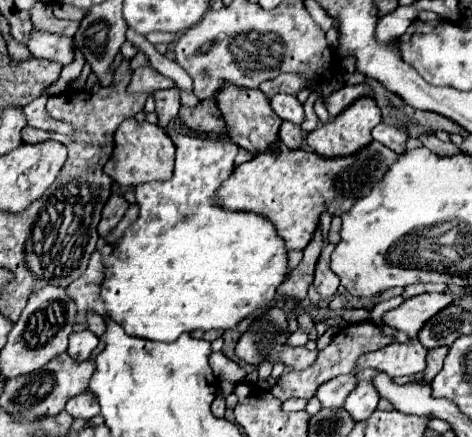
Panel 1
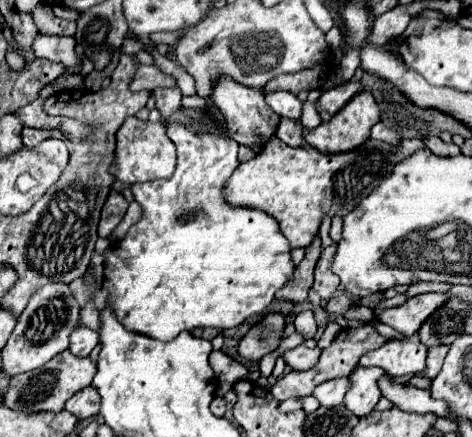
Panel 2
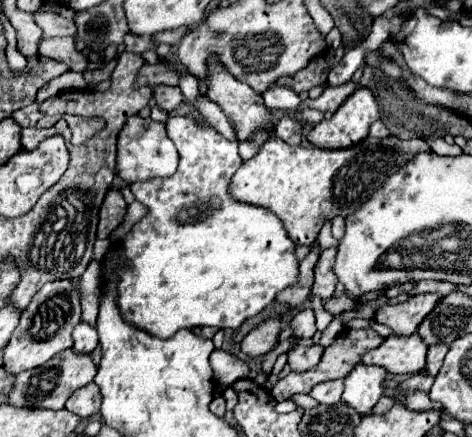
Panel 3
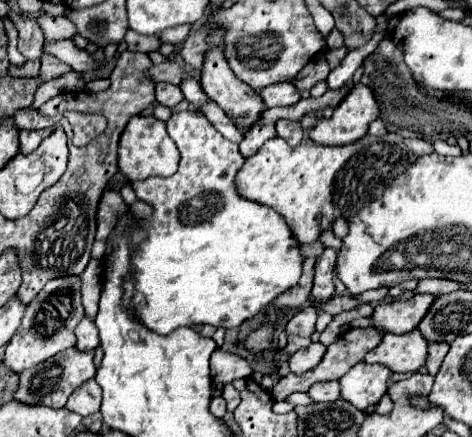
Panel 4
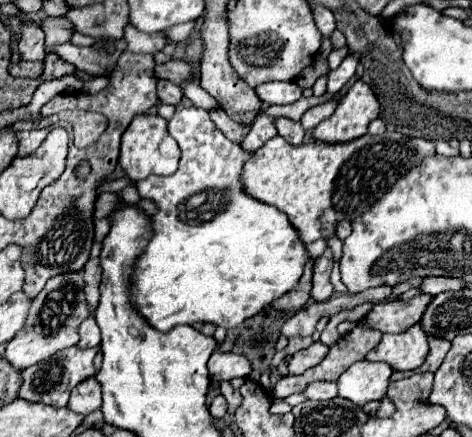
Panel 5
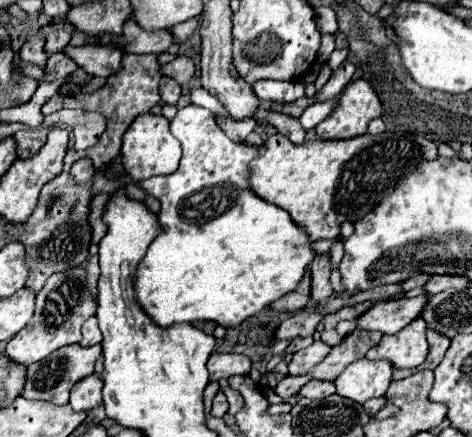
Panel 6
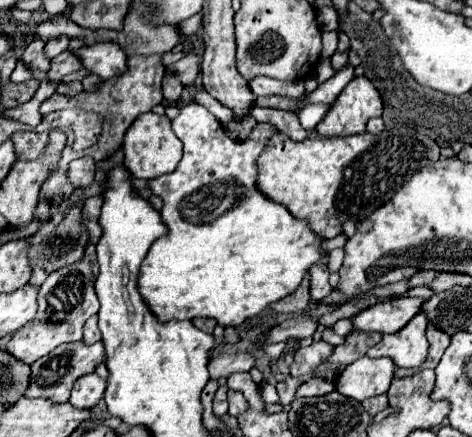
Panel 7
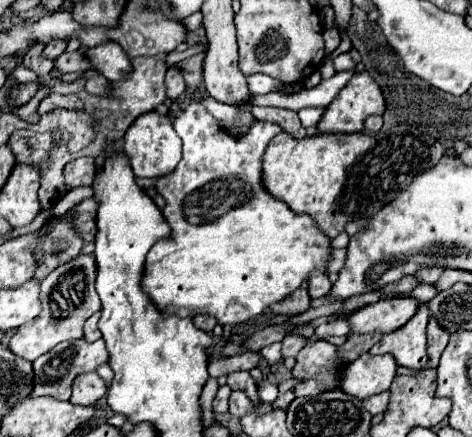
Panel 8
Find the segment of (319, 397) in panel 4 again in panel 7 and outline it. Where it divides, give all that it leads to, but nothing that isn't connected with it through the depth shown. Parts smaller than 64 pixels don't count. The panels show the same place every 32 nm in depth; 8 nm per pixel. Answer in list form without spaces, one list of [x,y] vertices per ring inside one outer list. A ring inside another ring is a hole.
[[[310,378],[308,382],[300,384],[300,388],[296,390],[296,396],[324,396],[332,390],[334,390],[332,382],[326,382],[320,378]]]

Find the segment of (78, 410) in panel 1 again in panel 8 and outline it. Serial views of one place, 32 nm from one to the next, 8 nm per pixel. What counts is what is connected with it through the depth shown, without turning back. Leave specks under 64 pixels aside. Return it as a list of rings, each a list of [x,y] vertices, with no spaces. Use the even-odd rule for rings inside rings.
[[[84,372],[82,376],[76,376],[76,380],[72,382],[72,404],[96,404],[104,394],[106,394],[108,386],[104,384],[104,380],[96,374],[96,372]]]

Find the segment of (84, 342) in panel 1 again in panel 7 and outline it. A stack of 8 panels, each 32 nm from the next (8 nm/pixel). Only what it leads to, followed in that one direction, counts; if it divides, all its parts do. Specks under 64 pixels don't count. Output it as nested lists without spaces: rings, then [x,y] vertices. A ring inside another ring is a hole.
[[[92,316],[86,324],[84,324],[84,342],[86,344],[94,344],[98,342],[102,336],[100,336],[100,330],[98,330],[98,316]]]

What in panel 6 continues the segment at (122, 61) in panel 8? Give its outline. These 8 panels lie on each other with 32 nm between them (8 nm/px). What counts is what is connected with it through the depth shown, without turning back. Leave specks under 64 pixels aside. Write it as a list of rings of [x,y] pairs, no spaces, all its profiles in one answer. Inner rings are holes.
[[[90,44],[90,46],[80,46],[80,48],[66,46],[64,54],[70,56],[90,76],[100,76],[100,78],[112,76],[112,72],[116,72],[116,68],[120,68],[120,60],[124,56],[124,52],[112,44],[108,44],[108,46]]]

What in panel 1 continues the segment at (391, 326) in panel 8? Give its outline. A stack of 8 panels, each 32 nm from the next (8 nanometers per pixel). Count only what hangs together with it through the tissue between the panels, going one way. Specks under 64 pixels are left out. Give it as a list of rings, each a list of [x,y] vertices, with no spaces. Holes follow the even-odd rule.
[[[420,294],[414,298],[404,300],[394,310],[388,310],[384,314],[384,324],[406,332],[410,338],[414,338],[420,328],[426,324],[428,318],[432,318],[438,310],[446,308],[450,302],[454,302],[454,294]]]

